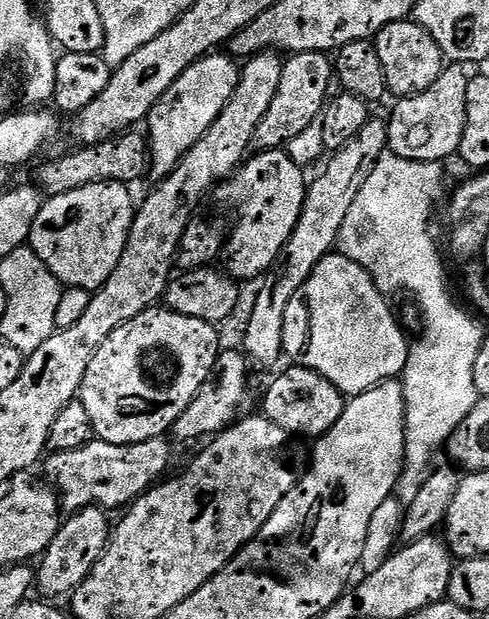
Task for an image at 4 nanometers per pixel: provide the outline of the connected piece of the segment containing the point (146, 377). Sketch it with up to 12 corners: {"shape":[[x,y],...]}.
{"shape":[[146,309],[77,400],[98,440],[170,434],[221,352],[212,322]]}

